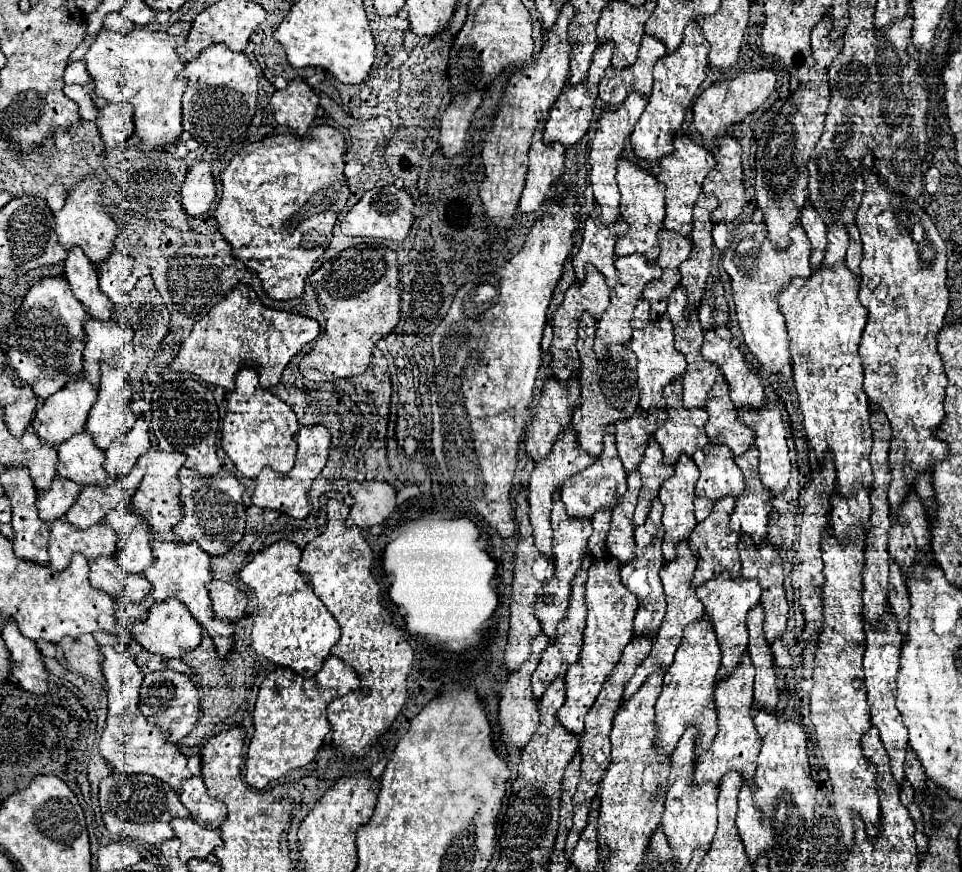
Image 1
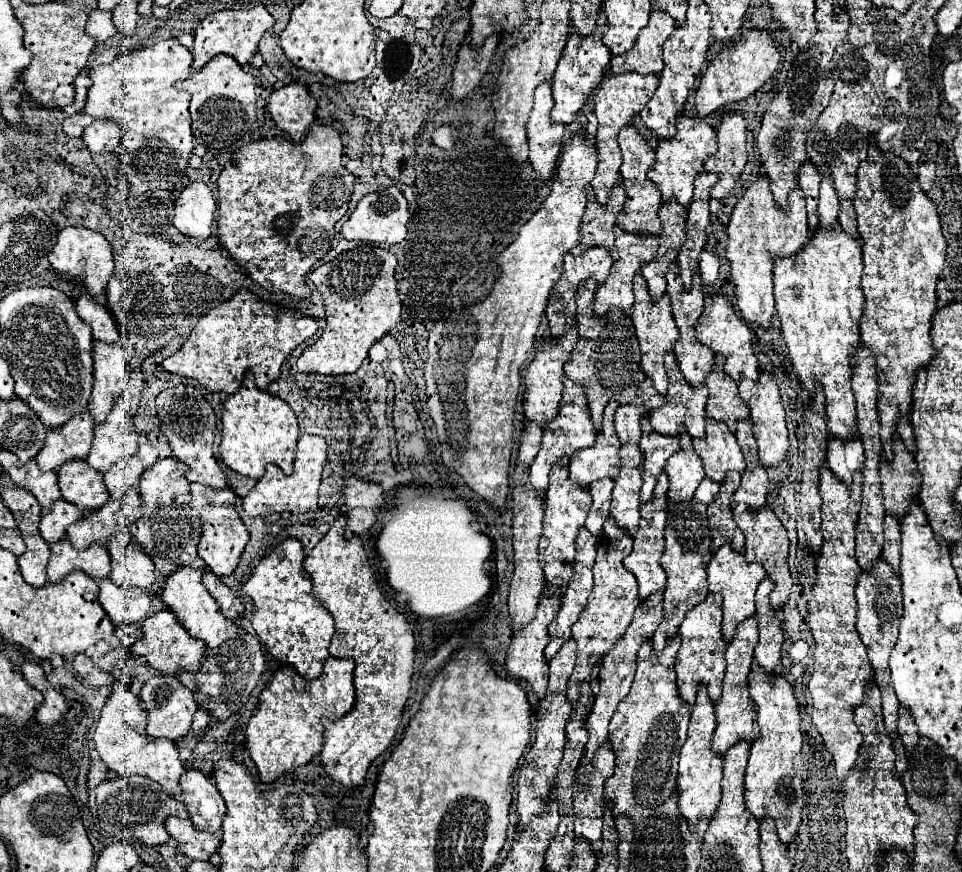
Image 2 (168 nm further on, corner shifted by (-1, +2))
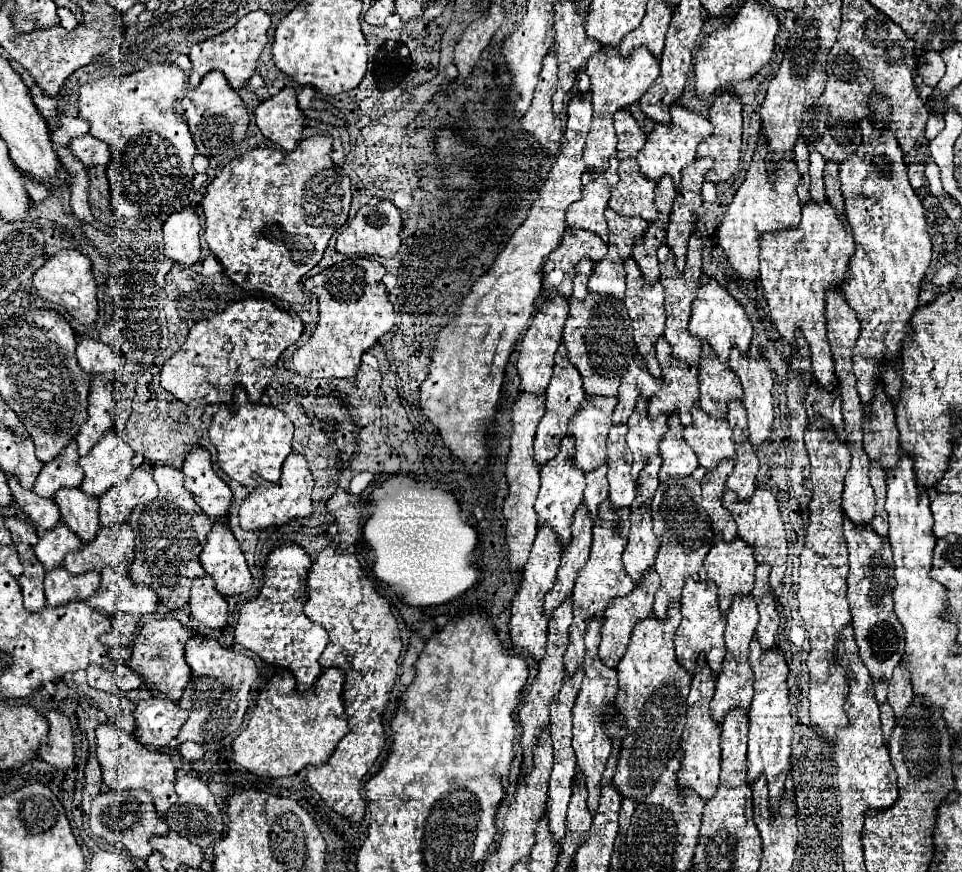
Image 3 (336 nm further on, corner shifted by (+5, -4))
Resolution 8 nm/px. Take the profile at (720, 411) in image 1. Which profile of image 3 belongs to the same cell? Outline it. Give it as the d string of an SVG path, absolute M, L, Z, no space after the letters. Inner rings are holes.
M702 343L700 355L700 409L710 417L726 417L726 407L730 399L742 401L742 385L734 371L720 363L714 349Z

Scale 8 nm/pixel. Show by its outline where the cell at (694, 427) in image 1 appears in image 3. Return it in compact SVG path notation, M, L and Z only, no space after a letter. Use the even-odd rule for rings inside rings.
M664 337L656 341L656 359L664 373L662 389L650 399L648 415L656 419L656 415L672 415L674 411L680 413L680 421L684 427L692 421L692 407L698 403L700 383L698 383L698 369L684 365L670 355L670 345Z

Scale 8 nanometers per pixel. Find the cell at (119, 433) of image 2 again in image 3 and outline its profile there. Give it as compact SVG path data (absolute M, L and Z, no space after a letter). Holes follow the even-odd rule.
M110 427L90 453L78 461L84 471L80 489L92 497L100 497L108 487L122 483L132 475L132 457L132 447L120 439L116 427Z

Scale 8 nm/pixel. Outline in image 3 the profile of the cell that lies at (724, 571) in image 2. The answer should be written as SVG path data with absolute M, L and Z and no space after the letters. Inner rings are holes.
M716 537L716 541L714 541L714 545L712 545L710 553L706 555L706 561L702 565L700 579L716 583L716 587L718 587L718 603L720 603L722 615L728 613L728 609L730 609L732 601L736 599L736 595L750 595L752 593L754 569L756 569L756 561L754 561L752 549L740 537L736 537L730 543L726 543L720 537Z

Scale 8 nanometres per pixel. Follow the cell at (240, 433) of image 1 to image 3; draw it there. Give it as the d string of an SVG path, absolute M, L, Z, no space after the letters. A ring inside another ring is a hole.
M238 387L234 399L236 411L230 411L228 405L220 405L218 413L212 417L208 429L210 441L218 451L218 467L234 481L250 487L252 475L260 475L266 481L278 481L282 463L292 451L292 421L286 413L270 405L254 405L248 401L246 393Z

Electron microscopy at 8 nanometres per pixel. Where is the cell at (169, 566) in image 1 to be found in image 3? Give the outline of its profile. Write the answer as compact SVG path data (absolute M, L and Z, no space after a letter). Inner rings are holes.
M194 635L190 643L186 643L186 663L192 669L194 681L186 685L184 695L178 701L180 707L190 711L190 717L178 735L178 743L212 743L224 739L242 725L244 713L248 709L250 687L258 679L258 667L254 659L236 653L224 647L218 639L206 635Z

